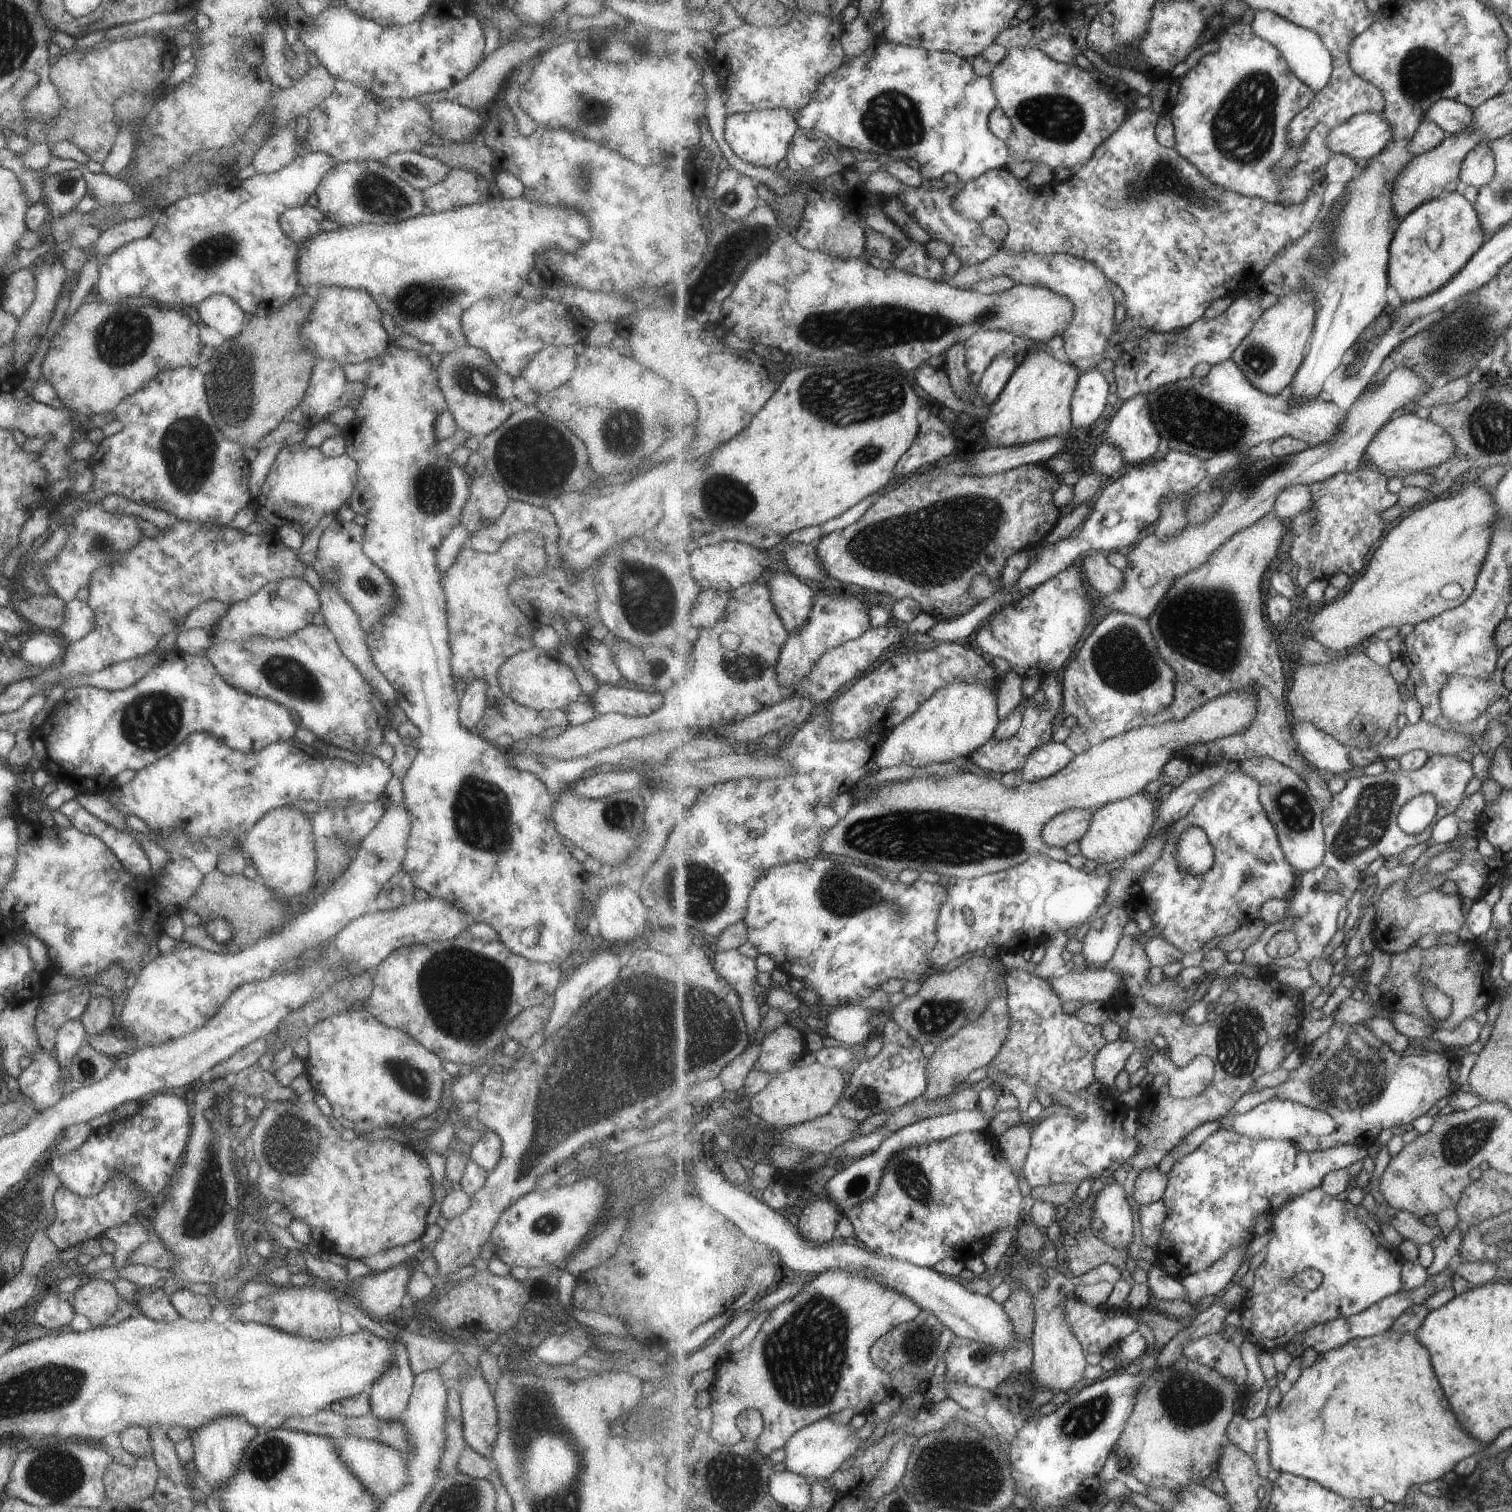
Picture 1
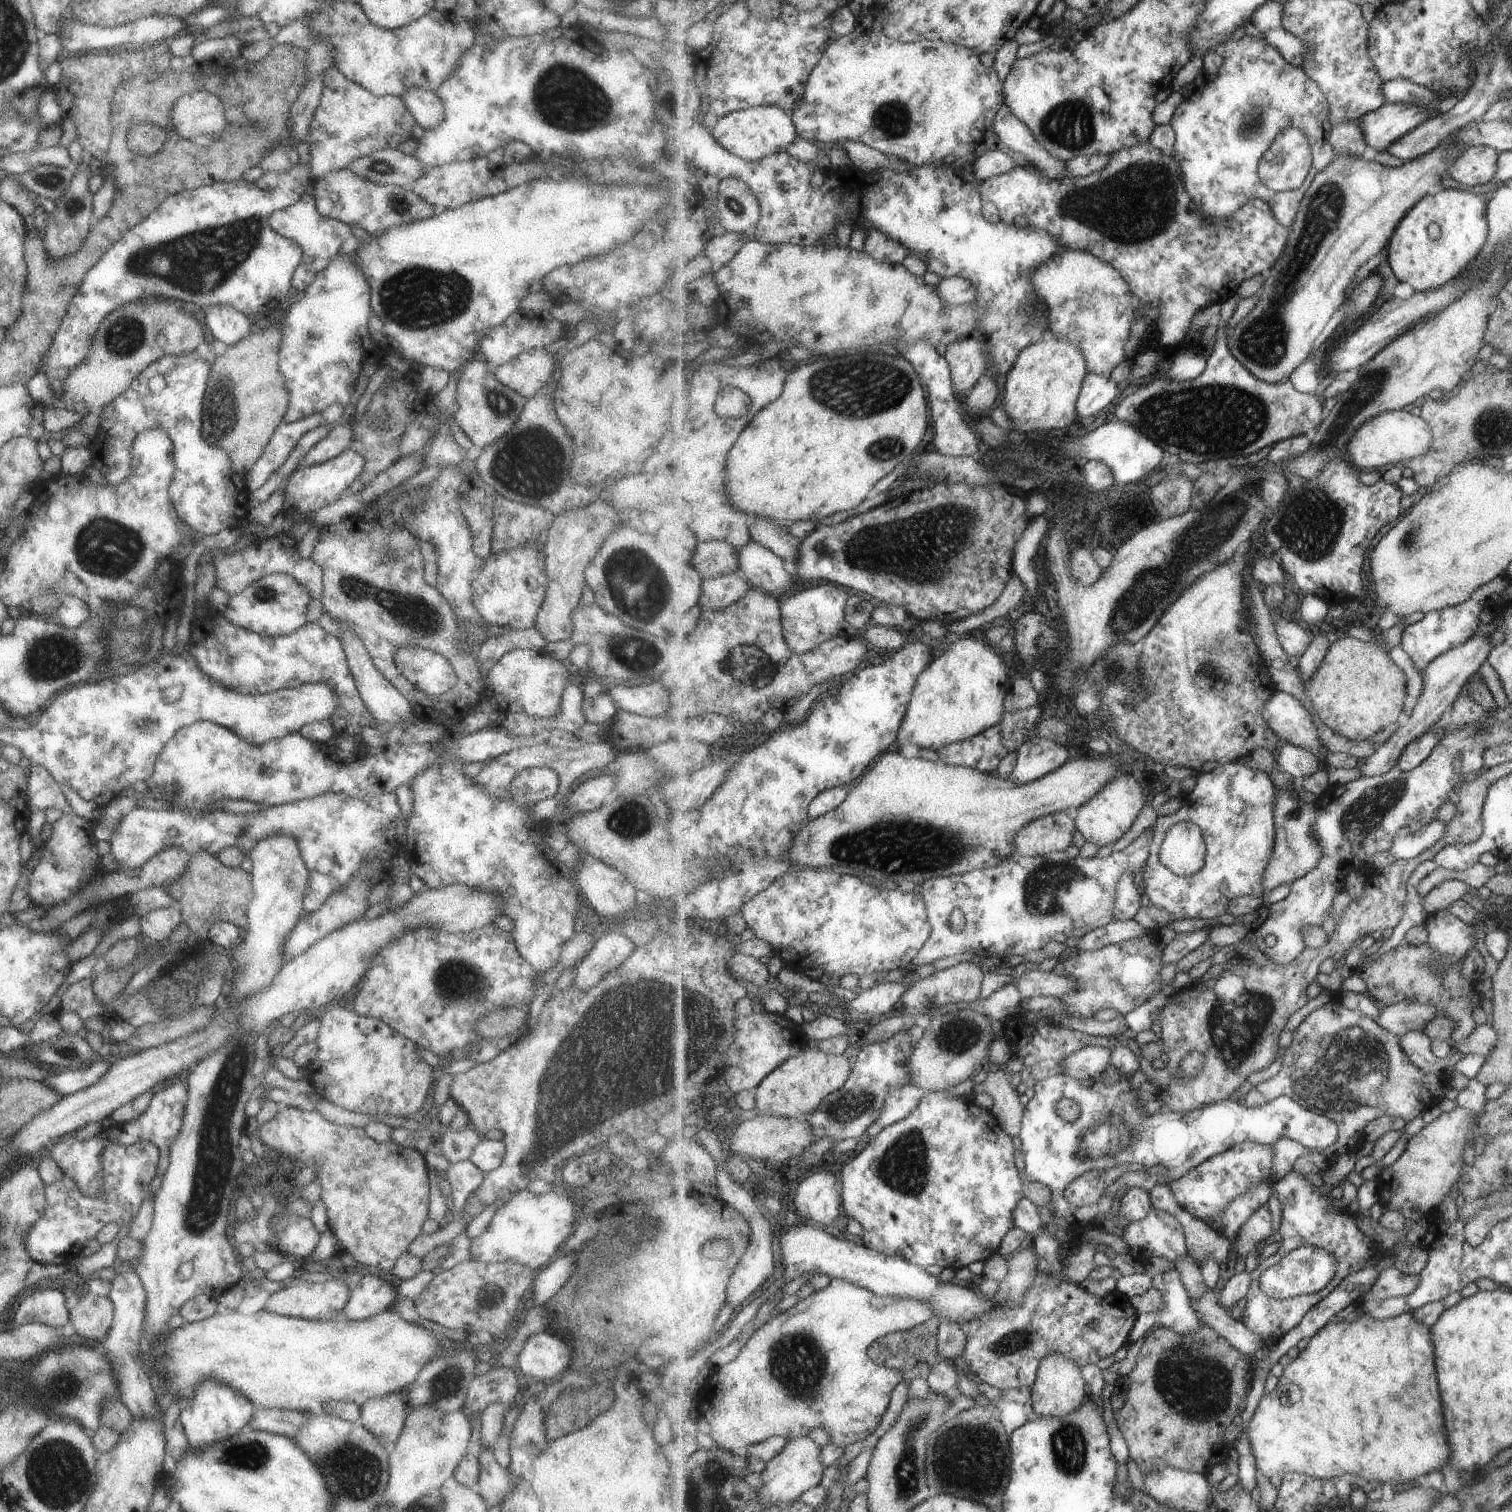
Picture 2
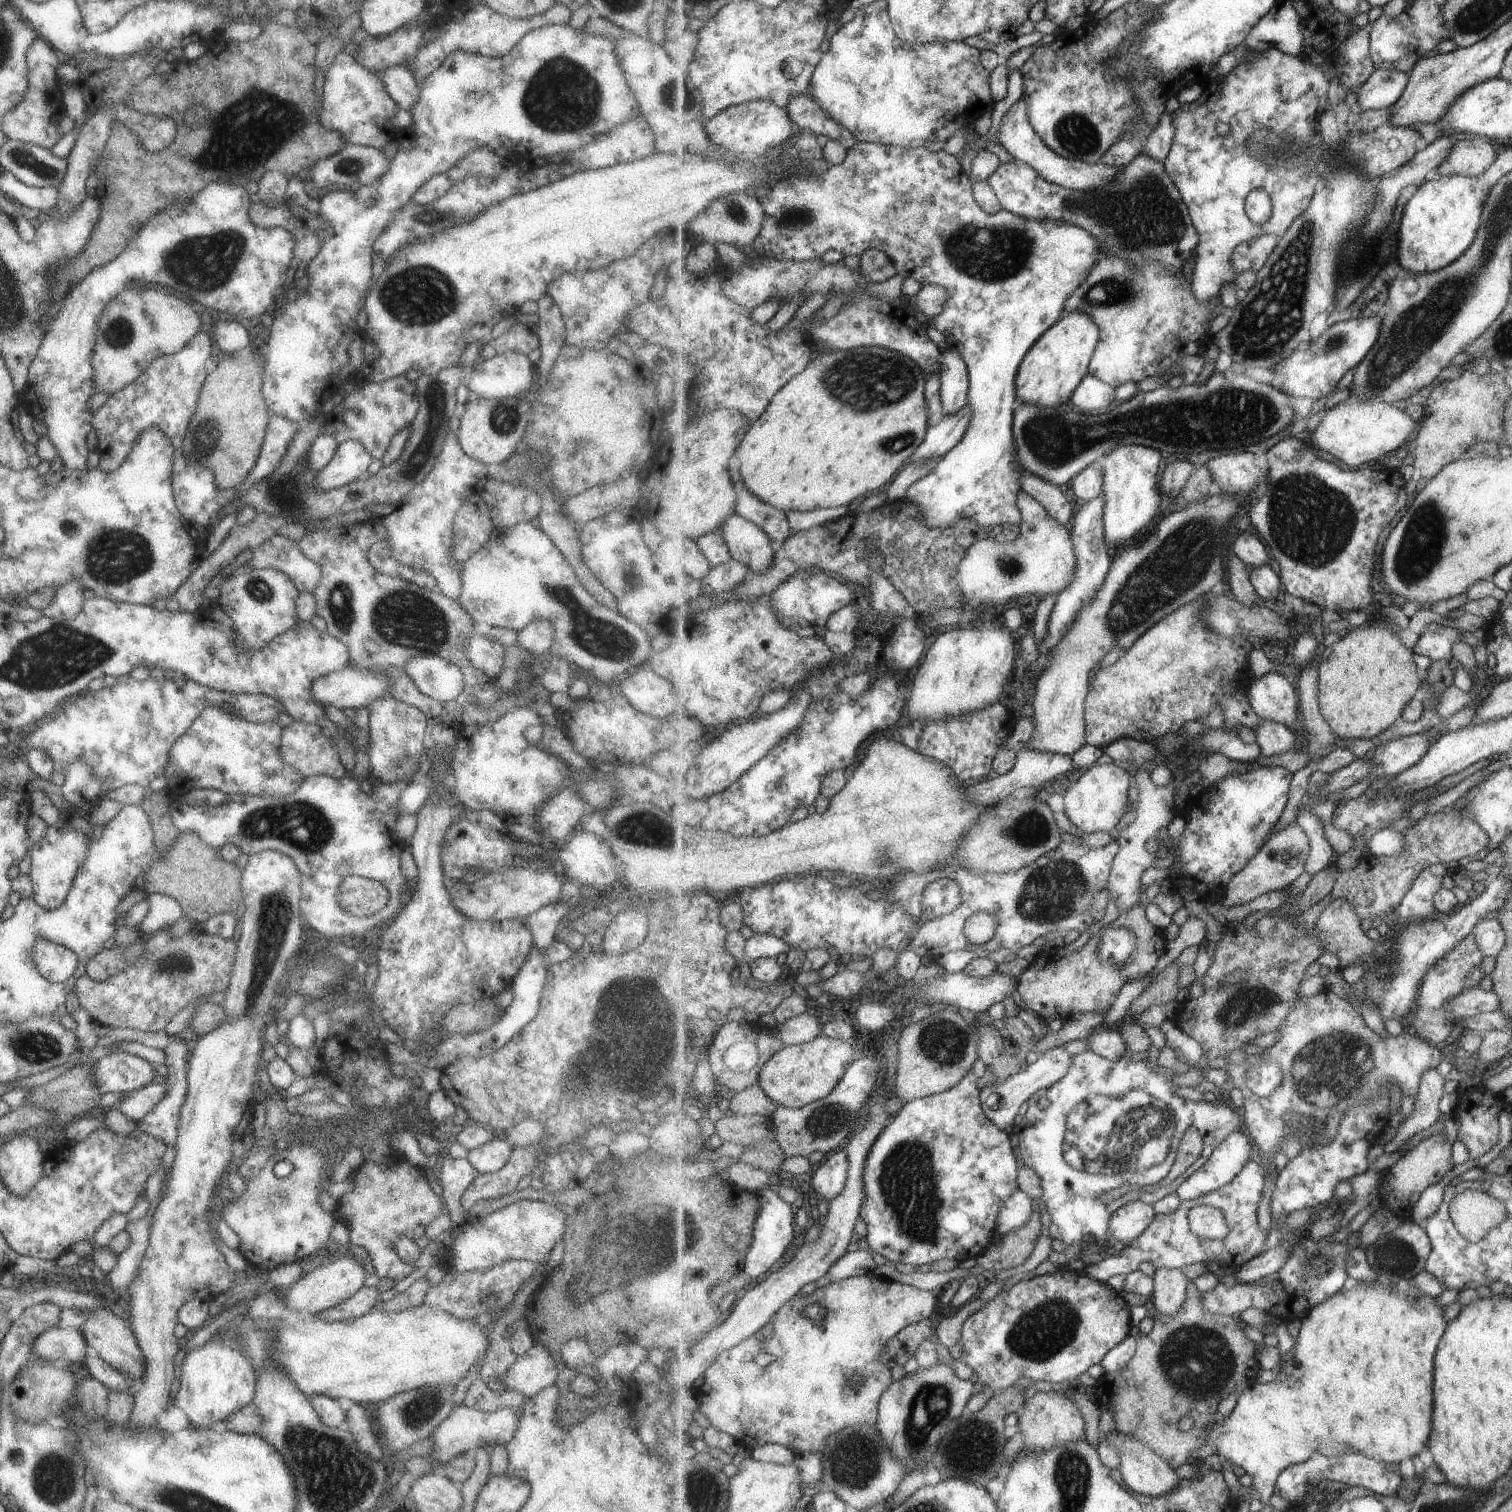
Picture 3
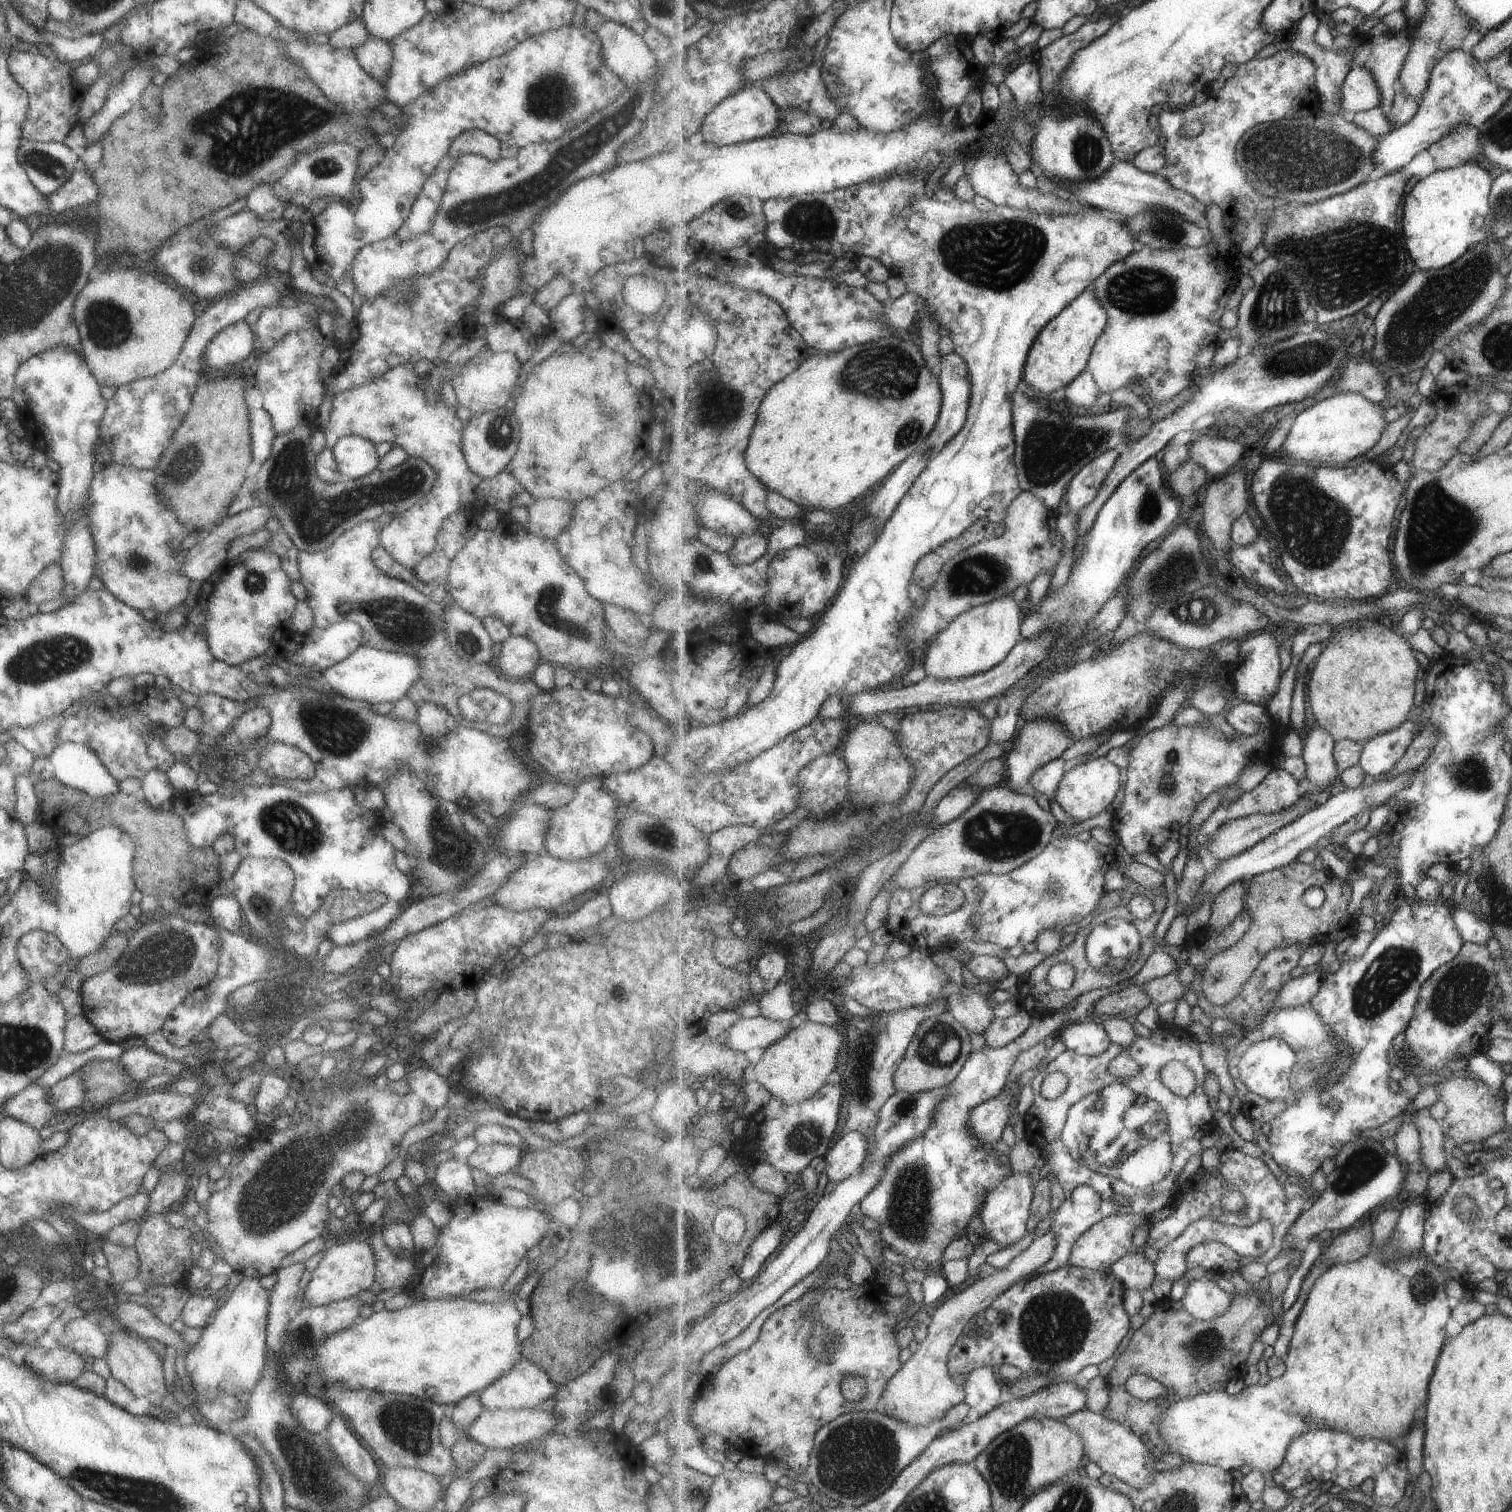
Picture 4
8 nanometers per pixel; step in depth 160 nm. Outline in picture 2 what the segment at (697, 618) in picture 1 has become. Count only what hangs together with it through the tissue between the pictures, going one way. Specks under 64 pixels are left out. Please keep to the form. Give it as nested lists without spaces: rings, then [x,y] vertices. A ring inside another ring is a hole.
[[[733,573],[714,579],[704,578],[703,592],[697,611],[726,609],[738,601],[750,588],[751,582],[742,573]]]

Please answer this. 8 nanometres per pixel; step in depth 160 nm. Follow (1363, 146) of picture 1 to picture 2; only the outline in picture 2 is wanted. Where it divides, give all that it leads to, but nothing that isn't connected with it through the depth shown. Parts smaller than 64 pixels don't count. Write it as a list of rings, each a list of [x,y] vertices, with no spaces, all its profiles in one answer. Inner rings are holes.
[[[1437,93],[1442,96],[1440,112],[1433,113],[1420,105],[1385,103],[1381,108],[1360,118],[1365,142],[1379,153],[1387,152],[1394,142],[1417,128],[1429,117],[1452,109],[1459,101],[1454,93]]]

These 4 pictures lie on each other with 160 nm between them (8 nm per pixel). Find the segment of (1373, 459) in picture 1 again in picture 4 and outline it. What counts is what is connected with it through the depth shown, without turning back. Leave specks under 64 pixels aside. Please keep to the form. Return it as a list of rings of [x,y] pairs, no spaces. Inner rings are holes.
[[[1337,393],[1331,398],[1320,400],[1313,406],[1303,410],[1295,417],[1294,422],[1287,432],[1287,442],[1283,444],[1283,450],[1279,450],[1282,458],[1291,462],[1303,462],[1303,464],[1312,464],[1314,466],[1320,465],[1321,462],[1325,464],[1343,464],[1365,456],[1385,434],[1389,422],[1385,418],[1386,404],[1373,404],[1369,398],[1365,398],[1363,394],[1357,393]]]

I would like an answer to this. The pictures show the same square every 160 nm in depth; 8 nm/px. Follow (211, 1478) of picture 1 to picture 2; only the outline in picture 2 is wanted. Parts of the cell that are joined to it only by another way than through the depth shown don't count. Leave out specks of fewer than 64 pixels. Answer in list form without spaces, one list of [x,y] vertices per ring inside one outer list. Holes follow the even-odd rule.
[[[208,1379],[199,1383],[187,1401],[179,1402],[179,1422],[183,1428],[187,1448],[199,1451],[220,1440],[231,1438],[247,1427],[254,1406],[229,1385]]]

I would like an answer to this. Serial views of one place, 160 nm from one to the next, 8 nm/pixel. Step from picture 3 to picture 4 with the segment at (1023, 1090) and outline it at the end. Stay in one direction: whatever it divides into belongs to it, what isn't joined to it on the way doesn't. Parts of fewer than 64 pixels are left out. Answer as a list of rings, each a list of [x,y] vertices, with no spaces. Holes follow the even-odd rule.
[[[1017,1081],[1013,1082],[1001,1094],[975,1106],[969,1116],[969,1128],[973,1136],[977,1136],[983,1144],[993,1144],[993,1146],[999,1144],[1001,1134],[1011,1120],[1011,1110],[1019,1102],[1021,1089]]]

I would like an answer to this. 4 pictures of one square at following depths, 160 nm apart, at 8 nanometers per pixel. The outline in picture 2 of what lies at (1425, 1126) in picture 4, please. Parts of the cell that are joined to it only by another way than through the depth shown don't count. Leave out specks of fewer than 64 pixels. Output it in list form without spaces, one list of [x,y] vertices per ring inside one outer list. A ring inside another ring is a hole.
[[[1411,1031],[1401,1038],[1401,1046],[1408,1057],[1426,1073],[1451,1072],[1455,1064],[1465,1055],[1455,1048],[1444,1058],[1439,1058],[1431,1052],[1431,1040],[1423,1031]]]

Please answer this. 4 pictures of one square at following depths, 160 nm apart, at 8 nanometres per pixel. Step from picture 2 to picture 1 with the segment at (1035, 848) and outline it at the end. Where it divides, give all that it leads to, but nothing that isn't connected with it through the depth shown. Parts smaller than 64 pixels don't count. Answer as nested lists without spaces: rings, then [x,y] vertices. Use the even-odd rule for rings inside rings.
[[[1079,807],[1064,810],[1044,826],[1042,837],[1049,846],[1059,848],[1080,842],[1089,832],[1094,810]]]

